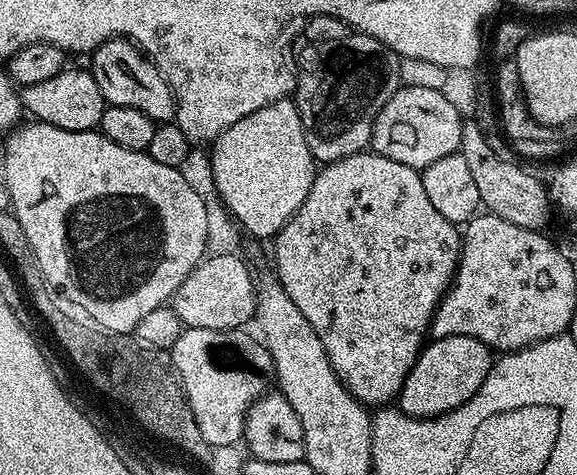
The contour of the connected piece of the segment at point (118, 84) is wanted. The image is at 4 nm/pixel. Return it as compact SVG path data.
M112 37L93 50L91 60L93 78L95 83L99 83L99 91L103 91L106 105L135 107L135 111L143 111L143 115L158 123L174 120L177 104L173 102L173 92L167 79L163 79L153 60L145 56L132 41L127 41L124 37Z

